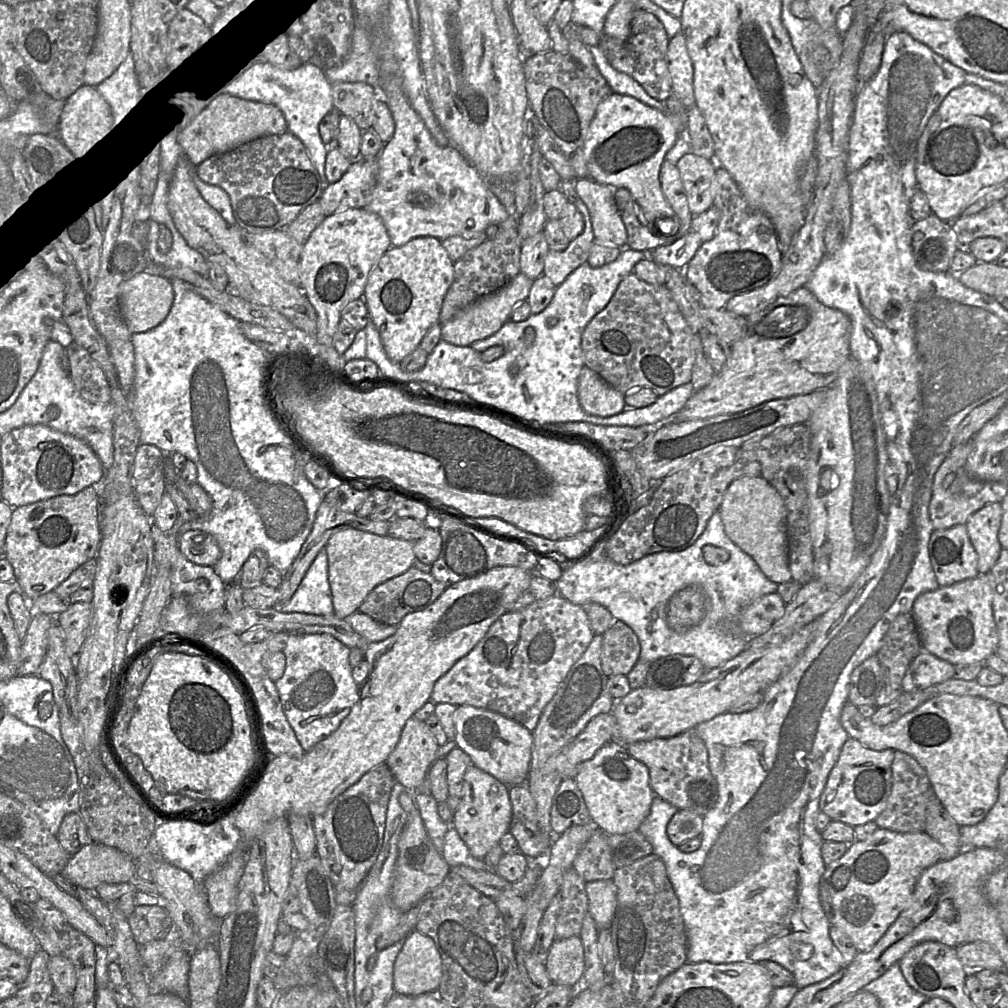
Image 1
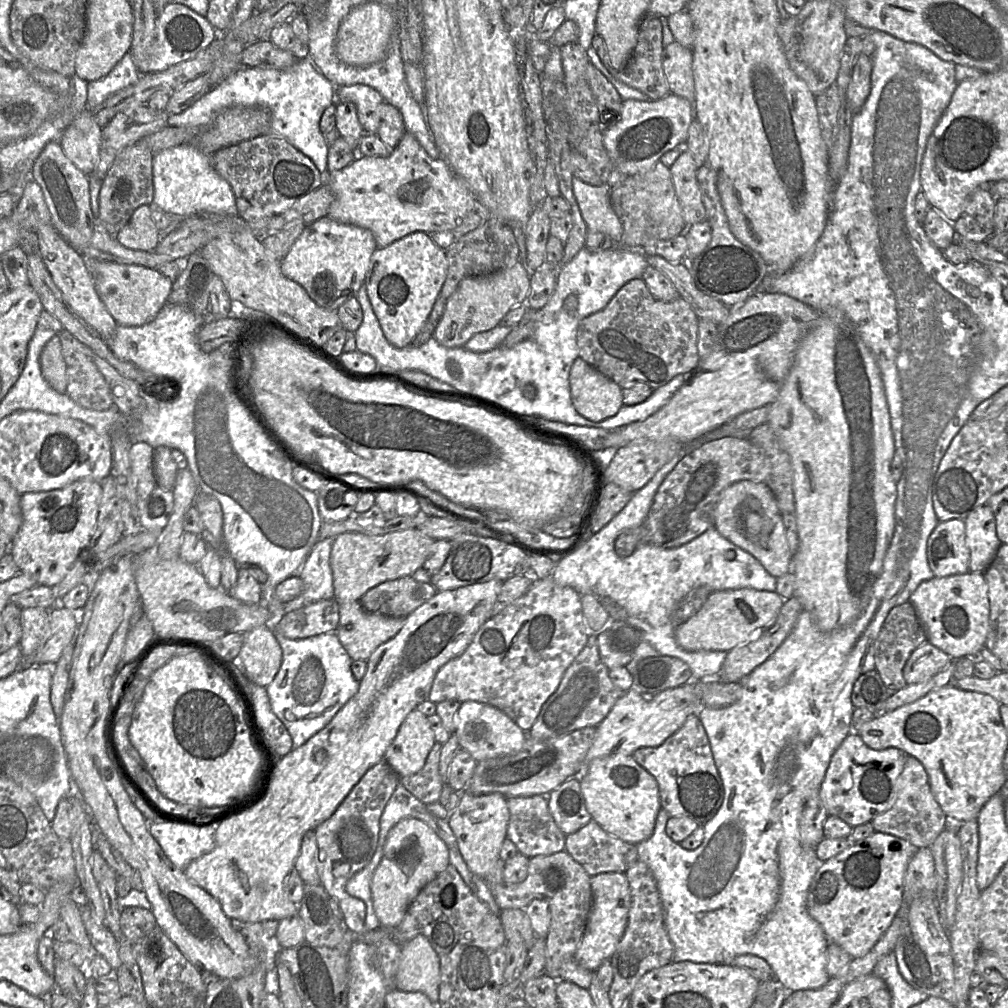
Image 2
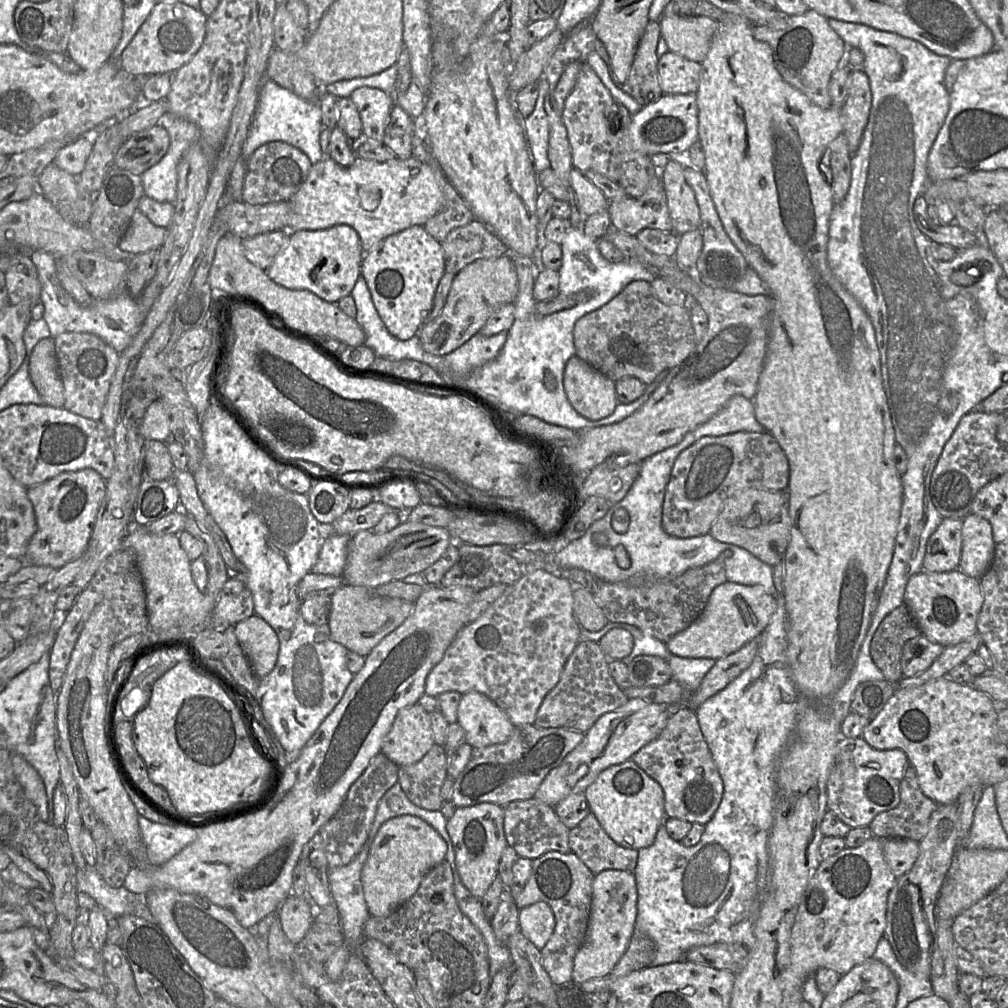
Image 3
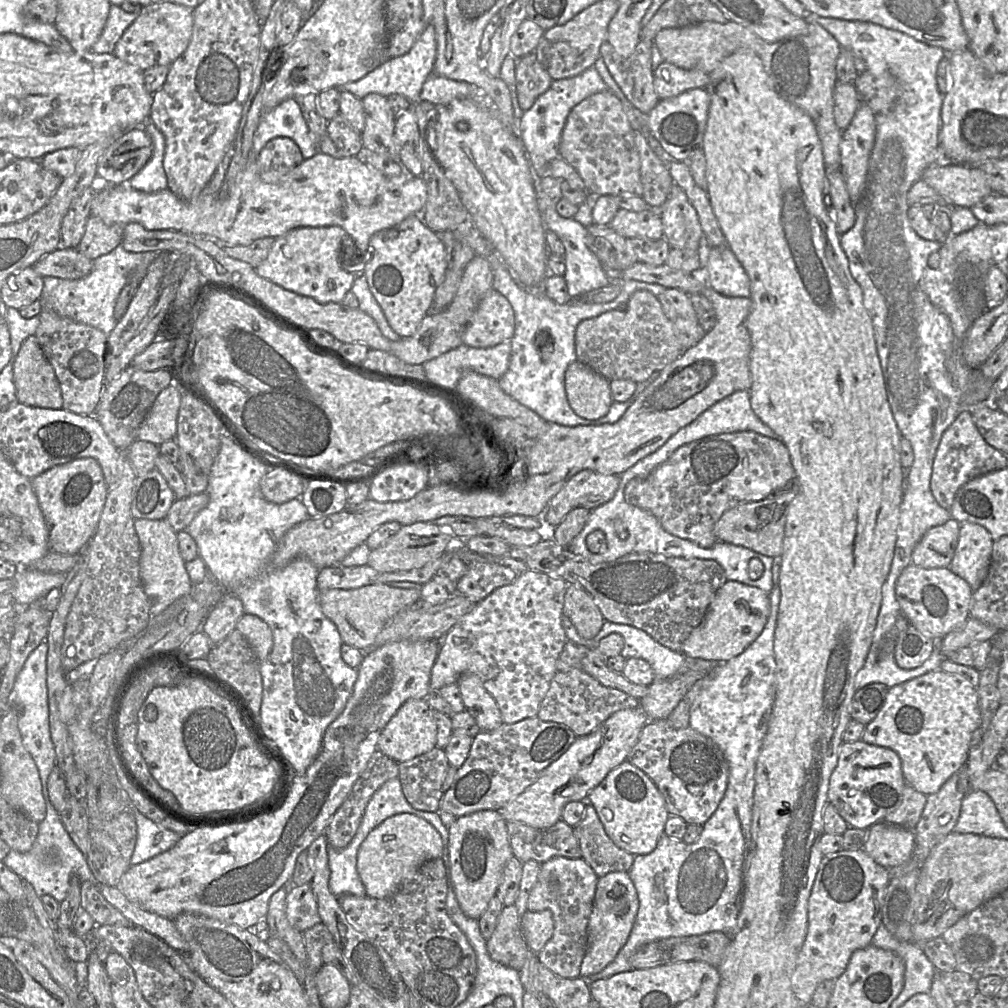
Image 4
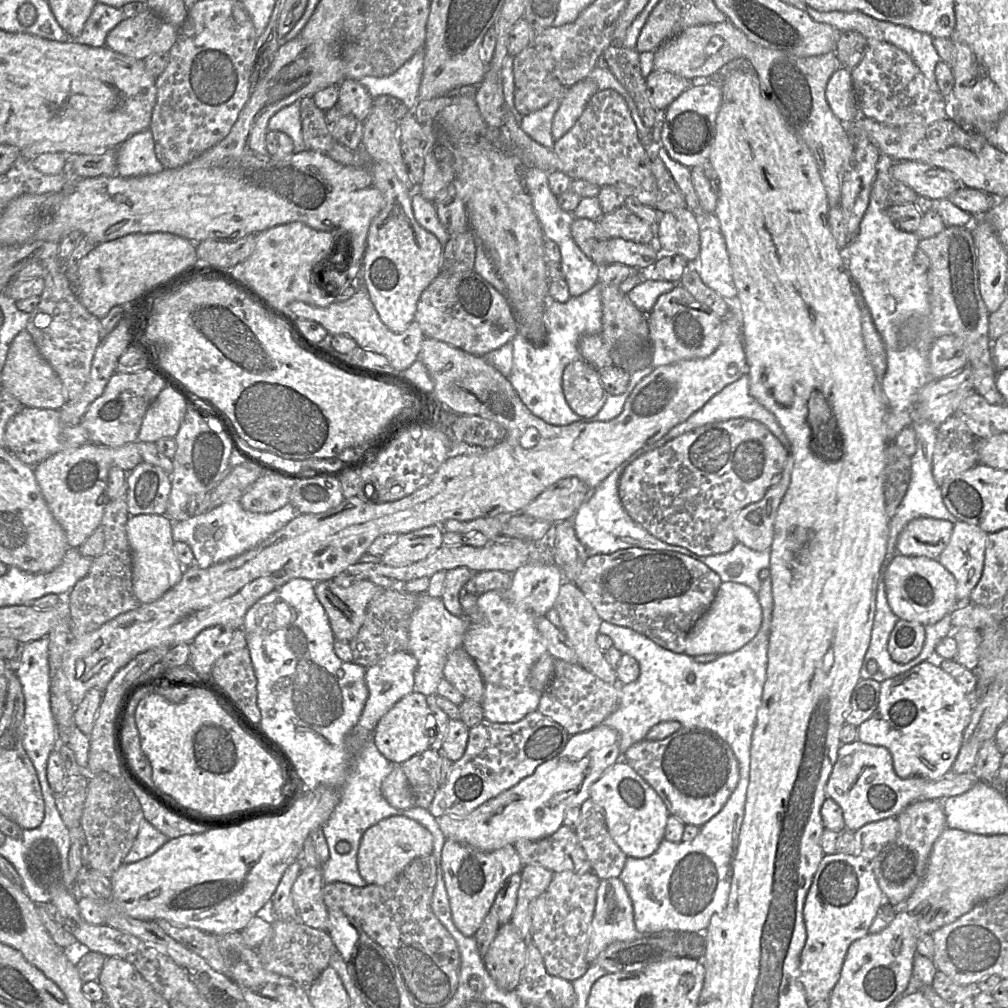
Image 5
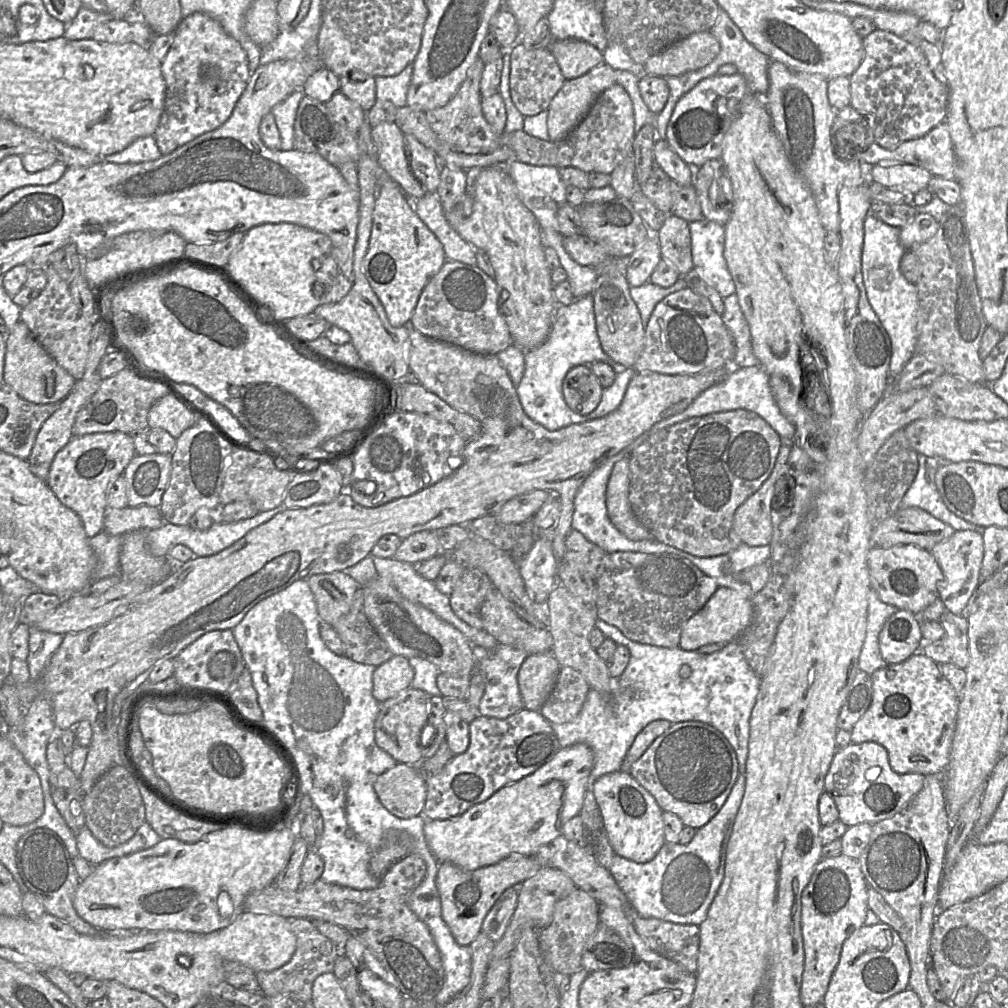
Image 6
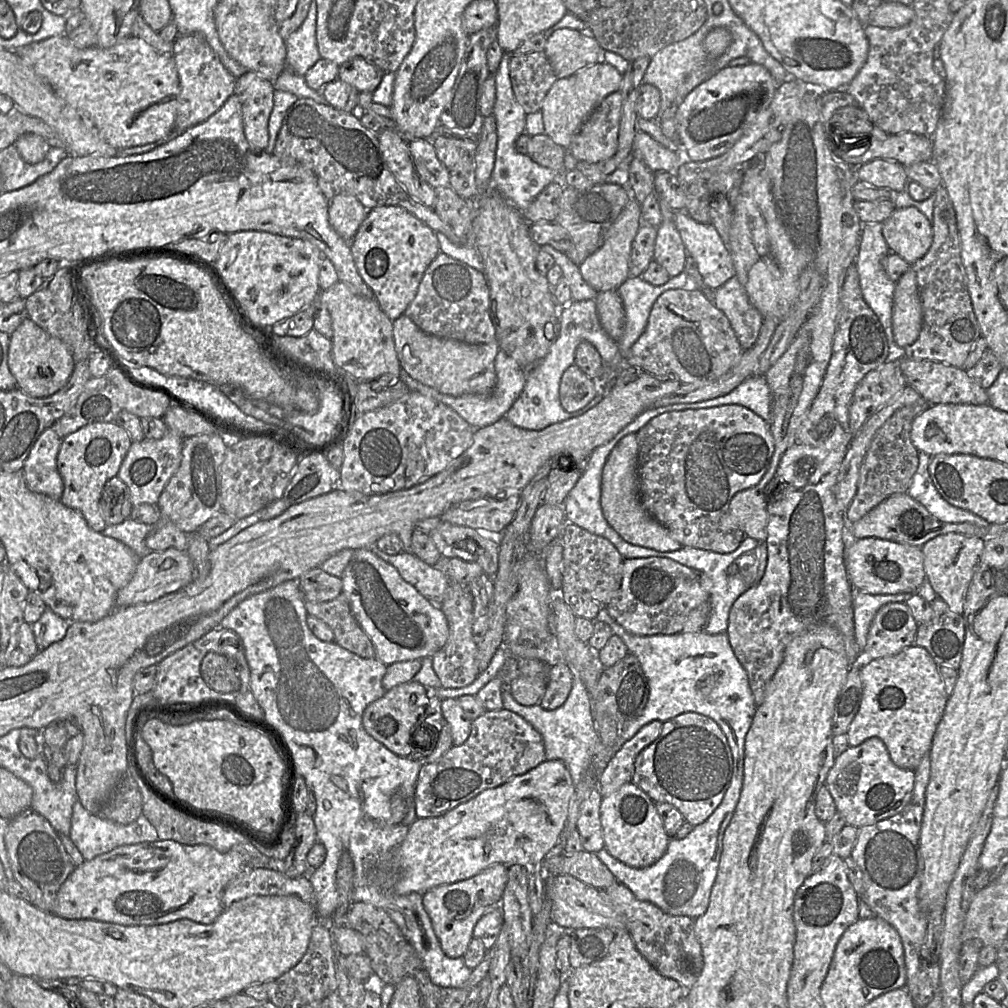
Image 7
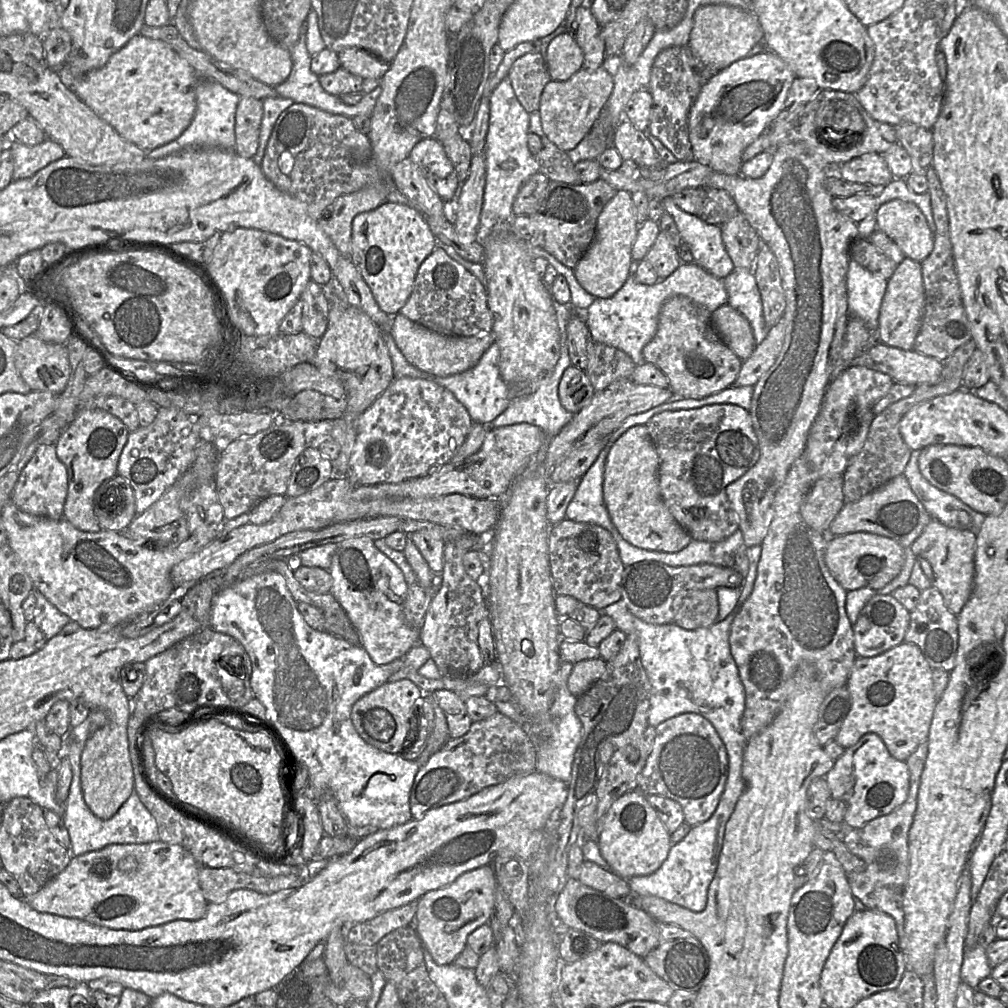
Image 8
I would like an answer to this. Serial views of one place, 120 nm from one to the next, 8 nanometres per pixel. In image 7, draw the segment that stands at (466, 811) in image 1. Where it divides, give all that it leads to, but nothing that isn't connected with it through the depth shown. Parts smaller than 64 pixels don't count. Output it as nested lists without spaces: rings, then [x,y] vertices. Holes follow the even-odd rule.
[[[580,851],[573,855],[548,855],[544,859],[544,873],[569,874],[598,890],[604,891],[618,882],[595,853]],[[493,864],[467,880],[432,888],[423,895],[424,908],[446,956],[463,957],[476,923],[486,912],[500,906],[508,880],[507,866],[510,865]]]

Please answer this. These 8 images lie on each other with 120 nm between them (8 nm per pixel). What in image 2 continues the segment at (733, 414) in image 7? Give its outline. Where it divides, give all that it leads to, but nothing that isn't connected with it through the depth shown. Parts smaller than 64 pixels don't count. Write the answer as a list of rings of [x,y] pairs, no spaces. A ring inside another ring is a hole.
[[[725,437],[702,444],[663,480],[643,524],[616,538],[616,554],[628,557],[643,544],[676,548],[690,542],[714,525],[716,504],[729,485],[741,480],[766,483],[769,473],[770,463],[764,452],[747,438]]]

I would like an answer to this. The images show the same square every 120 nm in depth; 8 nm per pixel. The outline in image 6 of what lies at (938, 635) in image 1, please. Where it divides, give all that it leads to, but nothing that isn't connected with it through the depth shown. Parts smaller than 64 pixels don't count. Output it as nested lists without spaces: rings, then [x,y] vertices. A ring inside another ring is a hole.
[[[872,544],[867,554],[867,565],[871,589],[884,603],[919,614],[939,598],[939,584],[943,575],[930,551],[909,544],[888,548]]]

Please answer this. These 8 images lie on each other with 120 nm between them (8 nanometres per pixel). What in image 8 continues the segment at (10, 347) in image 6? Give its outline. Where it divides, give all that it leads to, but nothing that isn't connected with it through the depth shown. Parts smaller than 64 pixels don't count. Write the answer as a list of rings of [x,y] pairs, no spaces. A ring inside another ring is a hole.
[[[32,334],[18,341],[15,367],[32,391],[60,394],[70,373],[66,345],[47,343]]]

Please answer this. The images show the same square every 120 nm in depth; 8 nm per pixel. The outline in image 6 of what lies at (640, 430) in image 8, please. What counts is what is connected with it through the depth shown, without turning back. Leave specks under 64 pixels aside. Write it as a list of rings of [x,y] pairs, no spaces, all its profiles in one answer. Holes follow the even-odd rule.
[[[629,457],[618,461],[606,489],[606,507],[613,525],[631,540],[655,539],[636,519],[629,503]]]

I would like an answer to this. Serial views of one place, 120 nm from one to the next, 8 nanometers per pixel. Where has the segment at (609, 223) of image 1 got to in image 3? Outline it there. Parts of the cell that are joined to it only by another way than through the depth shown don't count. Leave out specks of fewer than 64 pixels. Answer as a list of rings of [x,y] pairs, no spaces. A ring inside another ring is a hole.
[[[573,167],[570,172],[571,188],[576,195],[576,205],[584,217],[608,209],[609,201],[583,173]]]

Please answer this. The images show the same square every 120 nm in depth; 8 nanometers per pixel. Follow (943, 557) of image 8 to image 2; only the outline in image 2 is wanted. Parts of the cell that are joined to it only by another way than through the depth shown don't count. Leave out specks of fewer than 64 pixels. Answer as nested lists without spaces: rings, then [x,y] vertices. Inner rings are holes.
[[[985,504],[972,511],[965,519],[965,539],[969,550],[969,572],[984,573],[1002,545],[996,532],[996,520]]]

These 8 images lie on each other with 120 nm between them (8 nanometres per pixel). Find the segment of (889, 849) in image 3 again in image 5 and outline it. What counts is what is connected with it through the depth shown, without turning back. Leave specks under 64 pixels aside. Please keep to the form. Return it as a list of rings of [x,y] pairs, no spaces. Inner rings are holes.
[[[897,817],[870,822],[854,832],[853,855],[871,861],[898,835]]]

